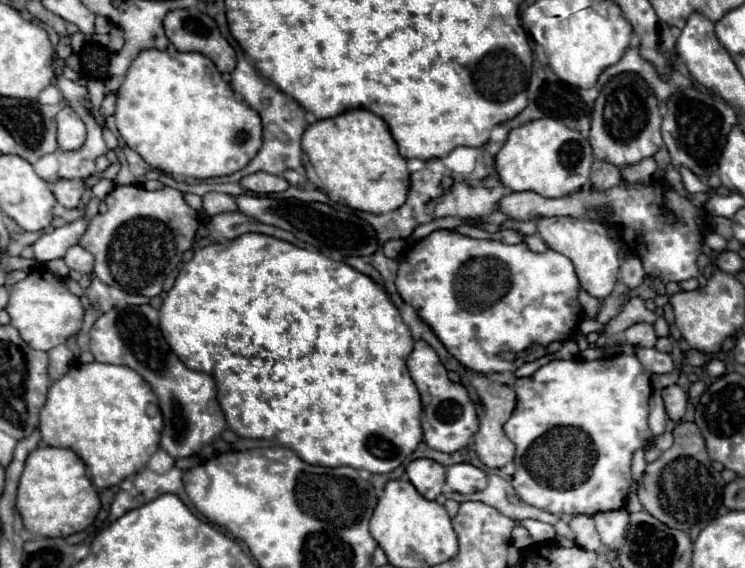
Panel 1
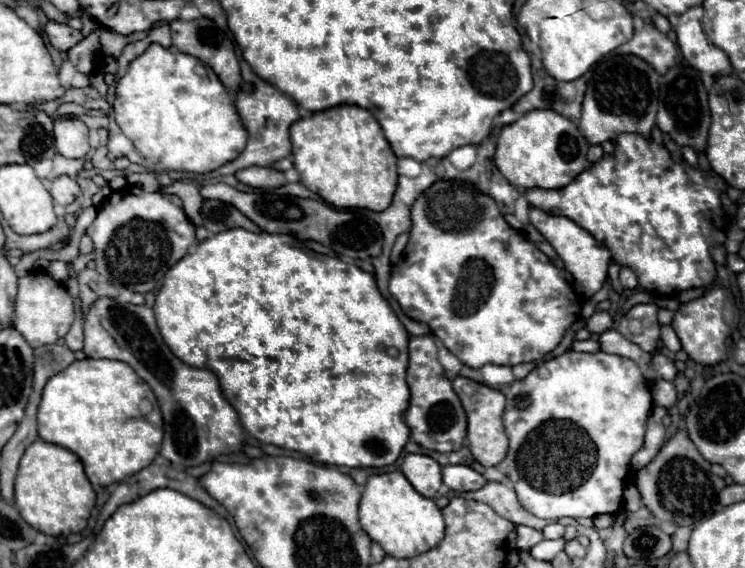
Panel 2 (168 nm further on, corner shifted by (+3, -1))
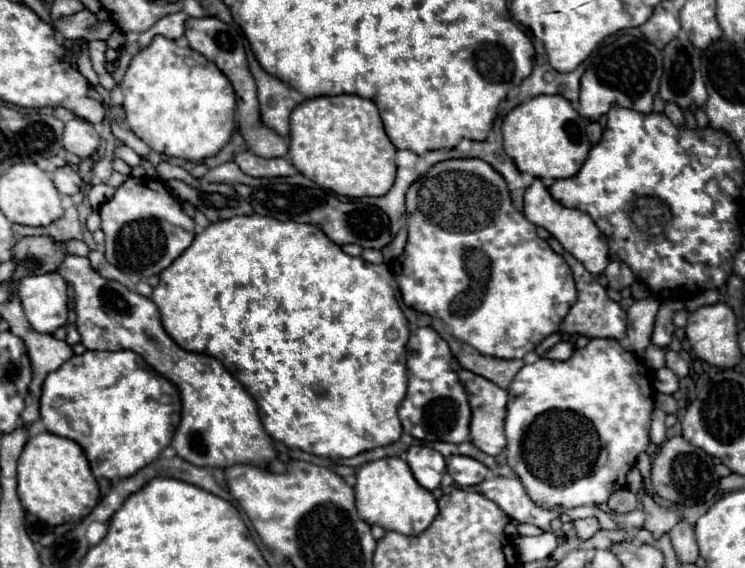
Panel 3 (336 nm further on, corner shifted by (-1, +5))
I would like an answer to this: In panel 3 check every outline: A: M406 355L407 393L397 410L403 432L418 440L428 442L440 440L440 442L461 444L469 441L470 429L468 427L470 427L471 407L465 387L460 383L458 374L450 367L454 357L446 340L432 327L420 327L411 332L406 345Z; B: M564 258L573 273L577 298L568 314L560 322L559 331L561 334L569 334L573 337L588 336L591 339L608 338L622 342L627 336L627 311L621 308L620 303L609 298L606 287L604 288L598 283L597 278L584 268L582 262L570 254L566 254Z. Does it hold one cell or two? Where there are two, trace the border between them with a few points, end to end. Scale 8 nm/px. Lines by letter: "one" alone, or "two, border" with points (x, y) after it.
A: one
B: one

